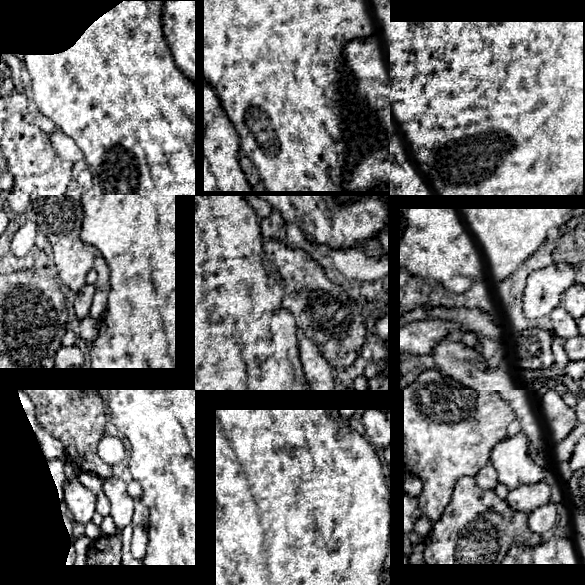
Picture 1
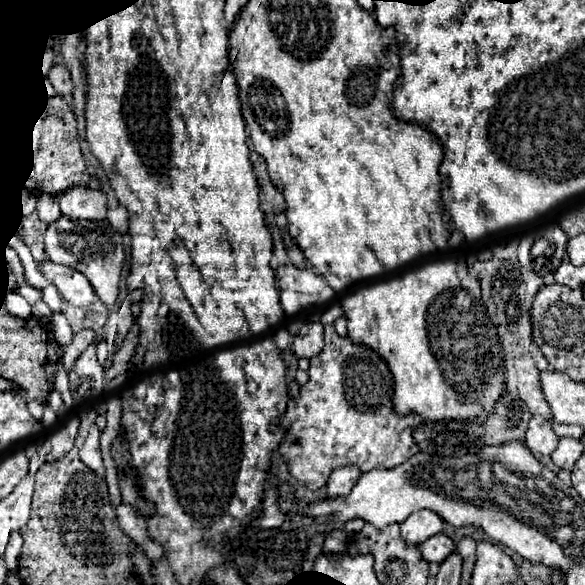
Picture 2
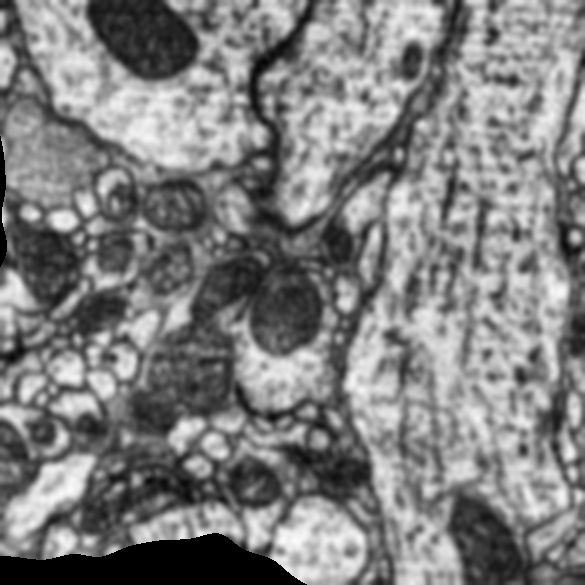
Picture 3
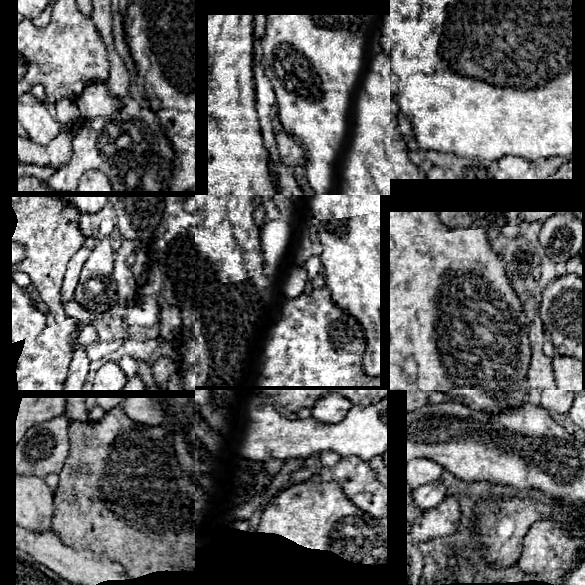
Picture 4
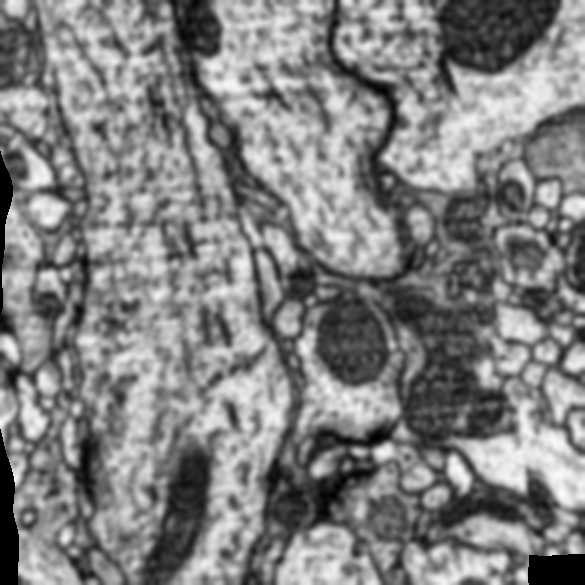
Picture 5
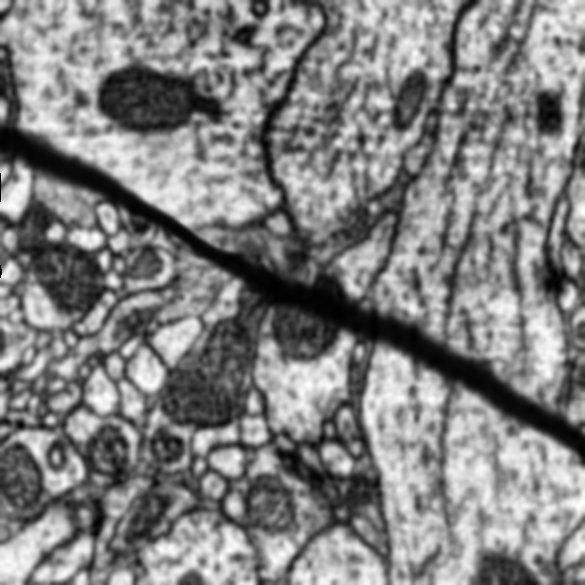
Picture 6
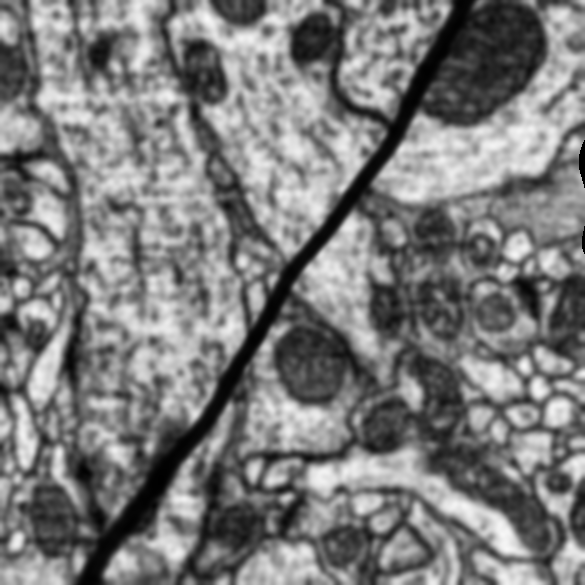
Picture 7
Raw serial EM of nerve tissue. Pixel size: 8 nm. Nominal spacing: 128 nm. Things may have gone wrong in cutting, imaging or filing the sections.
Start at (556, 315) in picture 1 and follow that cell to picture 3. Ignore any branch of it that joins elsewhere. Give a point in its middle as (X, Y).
(96, 227)

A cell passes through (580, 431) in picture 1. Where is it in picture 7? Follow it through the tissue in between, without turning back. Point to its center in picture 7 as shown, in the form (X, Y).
(498, 433)

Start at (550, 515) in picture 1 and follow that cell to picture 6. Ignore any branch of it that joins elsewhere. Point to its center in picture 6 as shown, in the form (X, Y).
(210, 485)

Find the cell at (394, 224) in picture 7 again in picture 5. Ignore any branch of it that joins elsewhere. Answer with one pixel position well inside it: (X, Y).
(419, 220)

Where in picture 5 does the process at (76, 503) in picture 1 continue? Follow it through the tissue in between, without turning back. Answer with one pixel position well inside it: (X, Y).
(35, 421)

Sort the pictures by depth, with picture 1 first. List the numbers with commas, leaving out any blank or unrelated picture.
1, 6, 3, 5, 7, 2, 4

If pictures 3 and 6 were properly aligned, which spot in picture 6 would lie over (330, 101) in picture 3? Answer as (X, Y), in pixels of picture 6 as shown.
(324, 160)

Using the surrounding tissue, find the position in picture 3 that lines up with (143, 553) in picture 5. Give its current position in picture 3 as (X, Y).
(497, 523)

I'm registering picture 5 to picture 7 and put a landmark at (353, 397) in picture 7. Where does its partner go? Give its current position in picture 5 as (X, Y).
(392, 379)

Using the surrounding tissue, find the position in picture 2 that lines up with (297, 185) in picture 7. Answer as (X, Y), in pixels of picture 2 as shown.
(346, 207)

